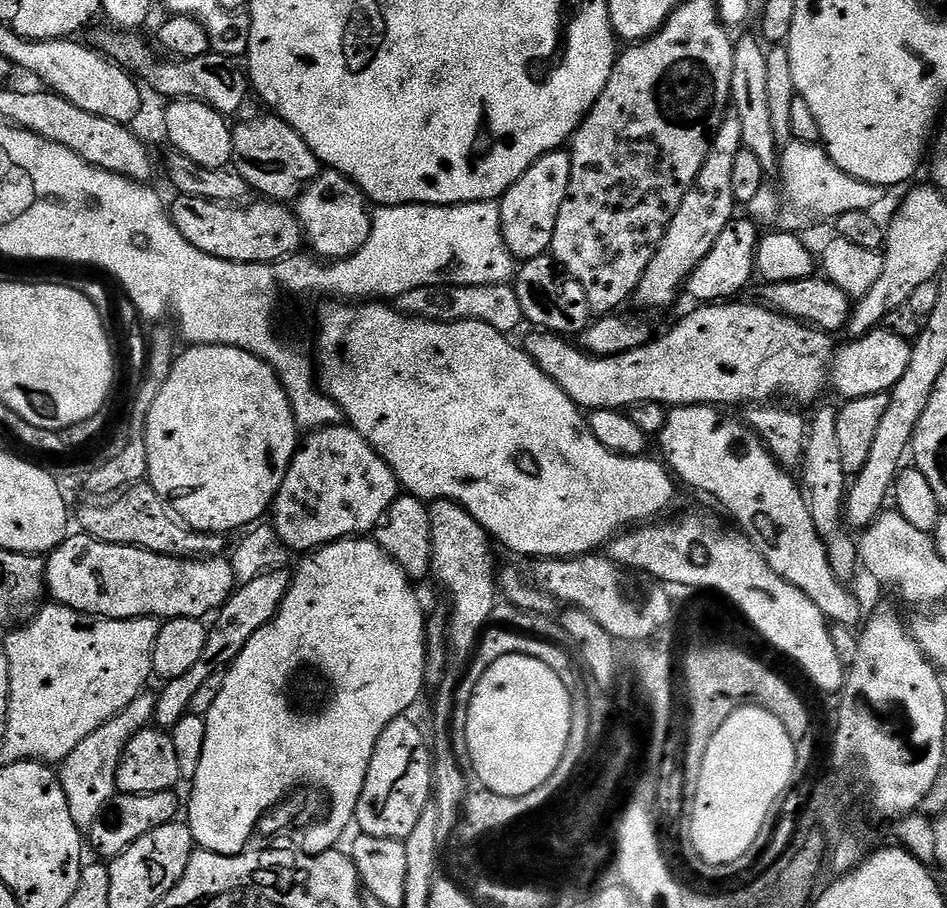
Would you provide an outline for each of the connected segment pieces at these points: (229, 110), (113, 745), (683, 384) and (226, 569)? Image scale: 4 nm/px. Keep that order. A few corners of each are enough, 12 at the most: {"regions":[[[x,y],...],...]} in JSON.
{"regions":[[[107,30],[99,51],[172,100],[225,118],[250,96],[245,69],[209,50],[156,60],[132,30]],[[141,692],[59,765],[70,818],[81,830],[118,791],[126,742],[153,723]],[[763,303],[696,306],[594,356],[533,331],[581,410],[889,393],[912,344]],[[69,535],[47,557],[55,603],[106,620],[204,620],[231,559]]]}

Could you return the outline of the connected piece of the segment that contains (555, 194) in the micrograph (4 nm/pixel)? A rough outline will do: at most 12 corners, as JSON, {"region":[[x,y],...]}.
{"region":[[547,152],[500,197],[517,261],[551,249],[572,158]]}

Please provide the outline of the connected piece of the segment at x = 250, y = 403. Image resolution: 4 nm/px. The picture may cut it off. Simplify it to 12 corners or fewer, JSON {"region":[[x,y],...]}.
{"region":[[181,351],[147,483],[195,532],[269,511],[298,447],[276,372]]}

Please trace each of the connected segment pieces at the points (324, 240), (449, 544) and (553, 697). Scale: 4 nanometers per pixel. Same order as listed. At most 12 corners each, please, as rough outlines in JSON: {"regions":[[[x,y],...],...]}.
{"regions":[[[319,172],[294,201],[325,262],[370,238],[373,209],[349,176]],[[460,504],[427,505],[431,575],[467,661],[498,603],[494,541]],[[533,656],[482,674],[462,724],[474,776],[526,795],[566,754],[572,699]]]}

